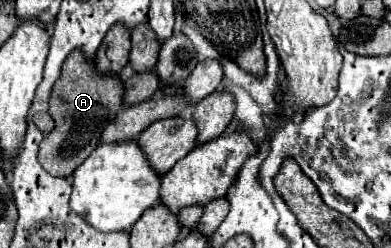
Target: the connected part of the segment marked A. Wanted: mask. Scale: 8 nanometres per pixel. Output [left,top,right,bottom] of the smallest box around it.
[39,52,123,176]

